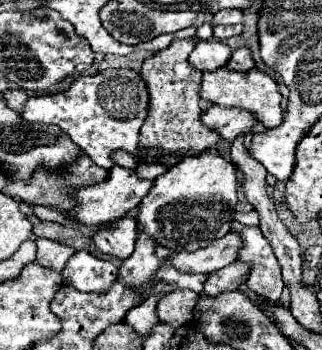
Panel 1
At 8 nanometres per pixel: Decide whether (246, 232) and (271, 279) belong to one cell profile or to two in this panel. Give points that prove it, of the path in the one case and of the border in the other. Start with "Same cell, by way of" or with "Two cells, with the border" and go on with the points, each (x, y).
Same cell, by way of (267, 277)

